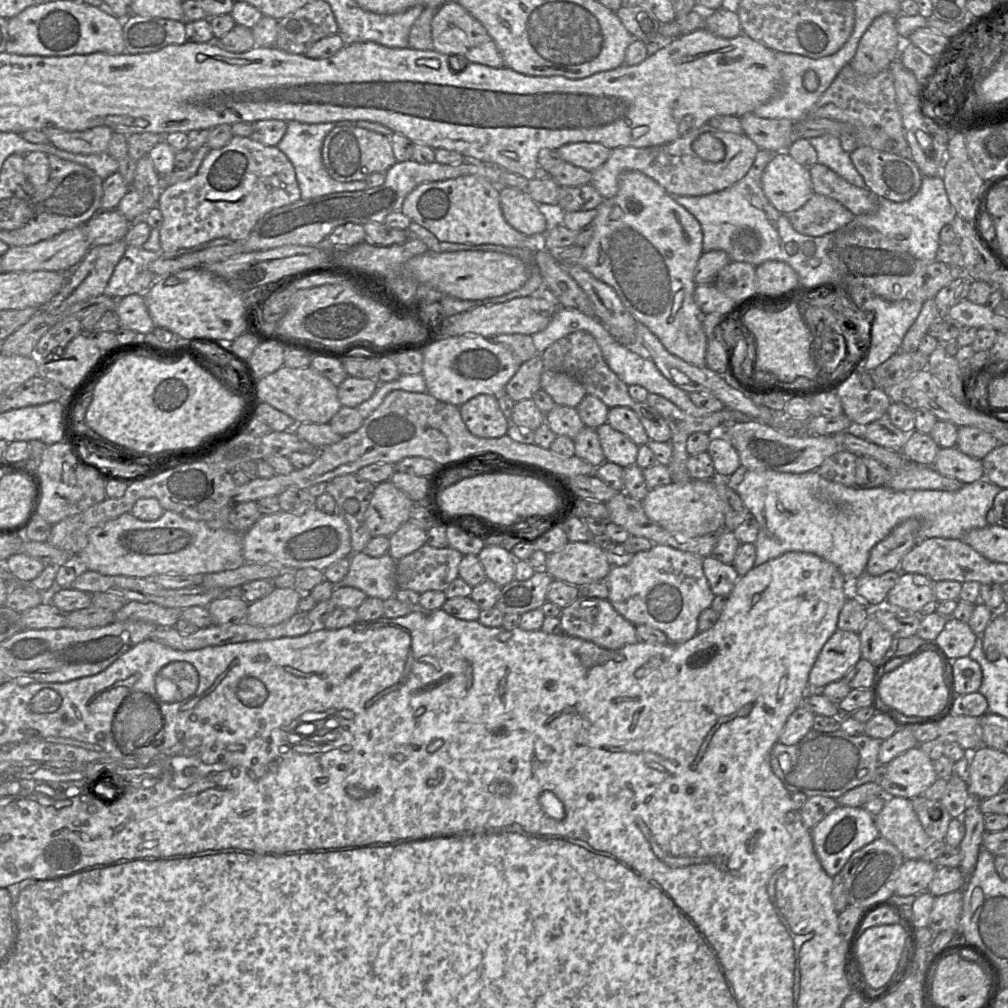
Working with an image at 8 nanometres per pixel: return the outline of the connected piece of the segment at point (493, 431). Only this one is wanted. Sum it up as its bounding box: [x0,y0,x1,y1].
[459,394,510,438]

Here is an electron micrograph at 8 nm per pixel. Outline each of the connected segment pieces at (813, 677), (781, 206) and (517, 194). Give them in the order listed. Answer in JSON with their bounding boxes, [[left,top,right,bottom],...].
[[809,629,862,691],[761,151,814,214],[499,187,547,238]]

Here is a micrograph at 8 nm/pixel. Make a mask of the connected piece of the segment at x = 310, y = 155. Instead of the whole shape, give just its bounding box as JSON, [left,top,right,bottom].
[276,120,394,199]

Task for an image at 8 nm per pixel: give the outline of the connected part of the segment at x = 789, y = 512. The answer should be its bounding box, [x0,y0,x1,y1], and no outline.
[735,470,1002,588]

